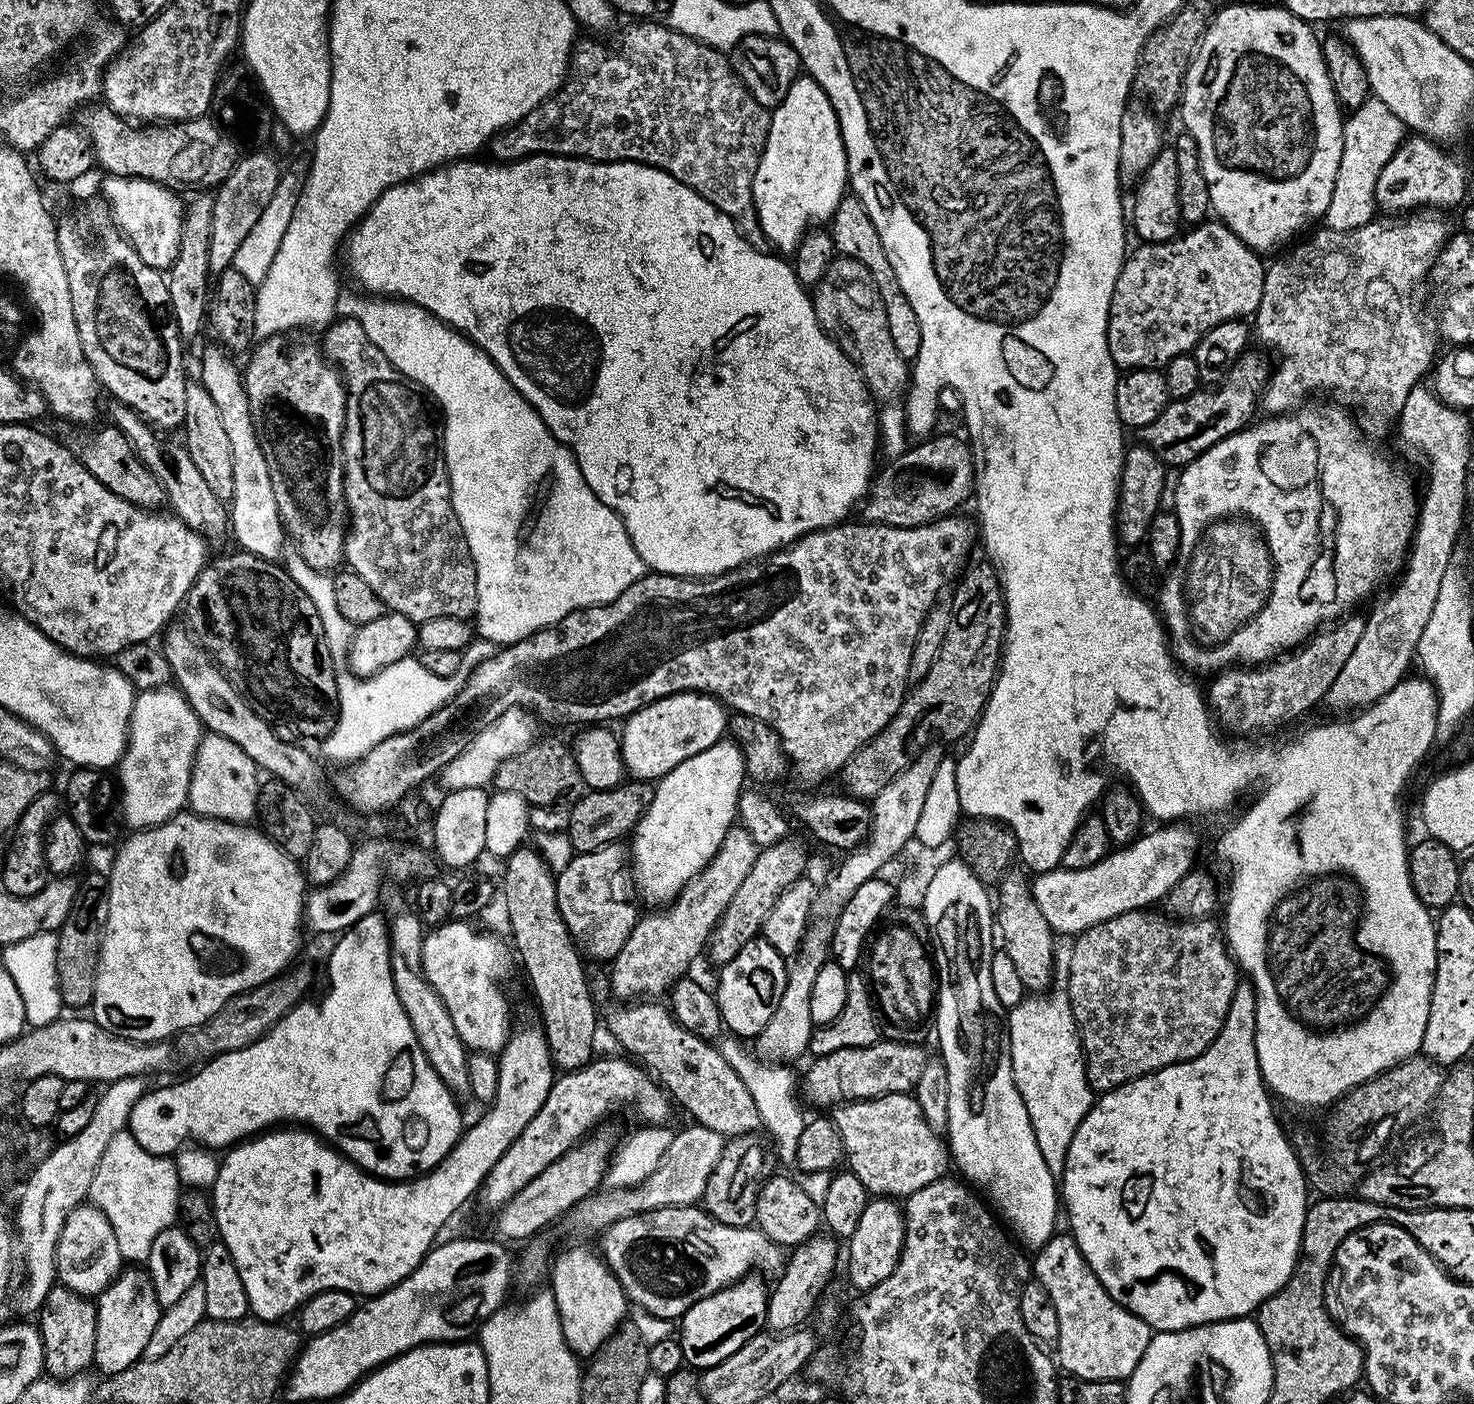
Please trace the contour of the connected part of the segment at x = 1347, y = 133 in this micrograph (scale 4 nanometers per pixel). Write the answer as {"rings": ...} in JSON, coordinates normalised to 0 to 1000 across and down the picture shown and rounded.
{"rings":[[[929,70],[923,77],[917,78],[916,82],[912,86],[912,103],[910,104],[910,115],[908,118],[908,127],[905,127],[905,138],[902,138],[902,147],[900,147],[897,157],[899,160],[905,164],[919,164],[921,161],[927,161],[932,156],[934,150],[934,130],[935,124],[938,124],[938,118],[943,115],[943,113],[950,106],[950,103],[954,99],[953,87],[947,83],[940,75],[940,73]]]}

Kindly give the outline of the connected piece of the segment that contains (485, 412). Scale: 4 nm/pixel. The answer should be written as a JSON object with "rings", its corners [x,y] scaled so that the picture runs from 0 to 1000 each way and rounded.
{"rings":[[[239,211],[236,214],[235,224],[238,227],[242,228],[246,232],[246,235],[248,235],[248,241],[251,241],[251,244],[254,244],[254,246],[256,246],[256,249],[259,249],[259,252],[262,252],[262,255],[265,259],[269,261],[275,269],[278,269],[281,272],[284,272],[290,278],[292,281],[296,284],[296,288],[299,288],[299,293],[301,298],[301,328],[304,333],[304,343],[307,347],[307,360],[308,360],[308,366],[311,366],[311,372],[313,375],[313,380],[316,383],[316,386],[319,389],[319,395],[320,400],[323,404],[323,411],[324,412],[324,432],[323,432],[323,437],[322,439],[322,447],[328,456],[332,456],[332,458],[336,459],[336,460],[344,460],[345,459],[351,459],[357,454],[360,454],[362,451],[366,450],[368,447],[375,447],[379,443],[381,443],[381,440],[384,440],[387,436],[391,436],[396,433],[402,433],[406,430],[411,429],[417,429],[417,426],[419,426],[419,423],[422,423],[422,420],[427,420],[427,417],[430,417],[430,415],[433,415],[433,412],[436,412],[438,409],[438,403],[436,400],[436,397],[433,395],[433,392],[430,392],[430,389],[427,386],[427,380],[425,380],[425,375],[422,372],[422,369],[417,363],[414,363],[414,360],[411,360],[411,358],[408,358],[406,355],[406,352],[403,352],[403,349],[400,349],[400,346],[398,346],[398,340],[395,340],[395,335],[392,332],[391,327],[388,325],[388,321],[383,316],[380,316],[377,312],[374,307],[370,303],[370,301],[362,292],[362,289],[360,289],[360,286],[357,286],[357,283],[353,279],[350,278],[350,276],[345,272],[341,266],[341,264],[336,259],[332,254],[326,249],[324,245],[320,244],[317,239],[313,239],[309,234],[305,234],[303,231],[290,223],[288,219],[283,217],[278,217],[276,214],[269,214],[268,212],[247,212],[250,214],[244,214],[243,212]]]}

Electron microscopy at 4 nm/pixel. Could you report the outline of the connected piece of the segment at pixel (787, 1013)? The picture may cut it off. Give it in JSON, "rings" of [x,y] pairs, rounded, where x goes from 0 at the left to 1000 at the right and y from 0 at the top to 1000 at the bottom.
{"rings":[[[552,657],[543,672],[543,677],[535,687],[535,699],[533,705],[531,705],[531,712],[528,713],[528,719],[525,719],[522,728],[512,739],[512,749],[516,756],[529,756],[526,755],[540,755],[548,749],[548,743],[551,739],[552,729],[550,725],[550,702],[552,702],[552,696],[555,691],[563,684],[563,670],[564,662],[560,657]]]}

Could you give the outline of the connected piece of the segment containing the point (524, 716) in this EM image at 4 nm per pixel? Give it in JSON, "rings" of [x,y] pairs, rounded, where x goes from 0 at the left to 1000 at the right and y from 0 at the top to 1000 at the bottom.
{"rings":[[[347,504],[343,509],[341,509],[335,514],[332,514],[332,517],[322,522],[313,534],[313,537],[311,537],[311,540],[308,540],[308,543],[305,543],[297,551],[297,556],[302,558],[304,564],[319,563],[320,561],[330,562],[334,558],[338,546],[341,546],[341,543],[343,543],[343,540],[349,540],[349,537],[351,537],[364,529],[367,524],[366,515],[367,516],[367,514],[358,504]]]}

